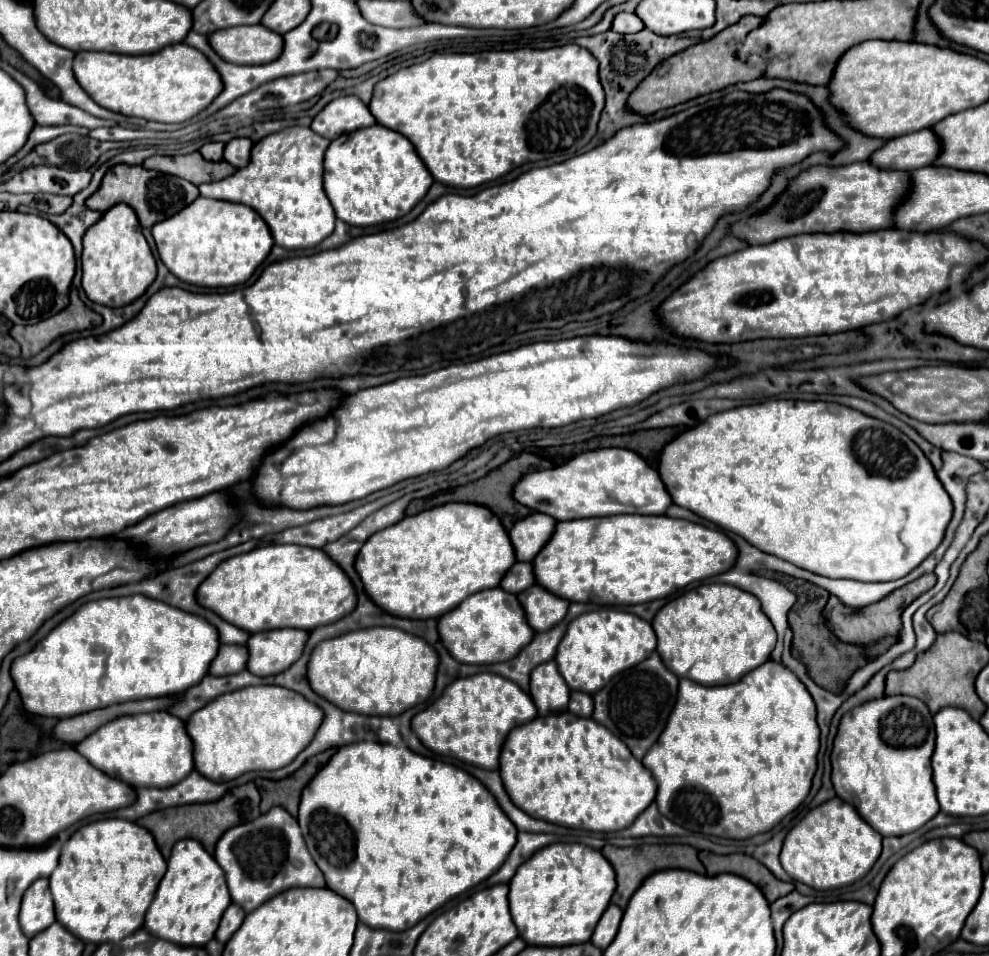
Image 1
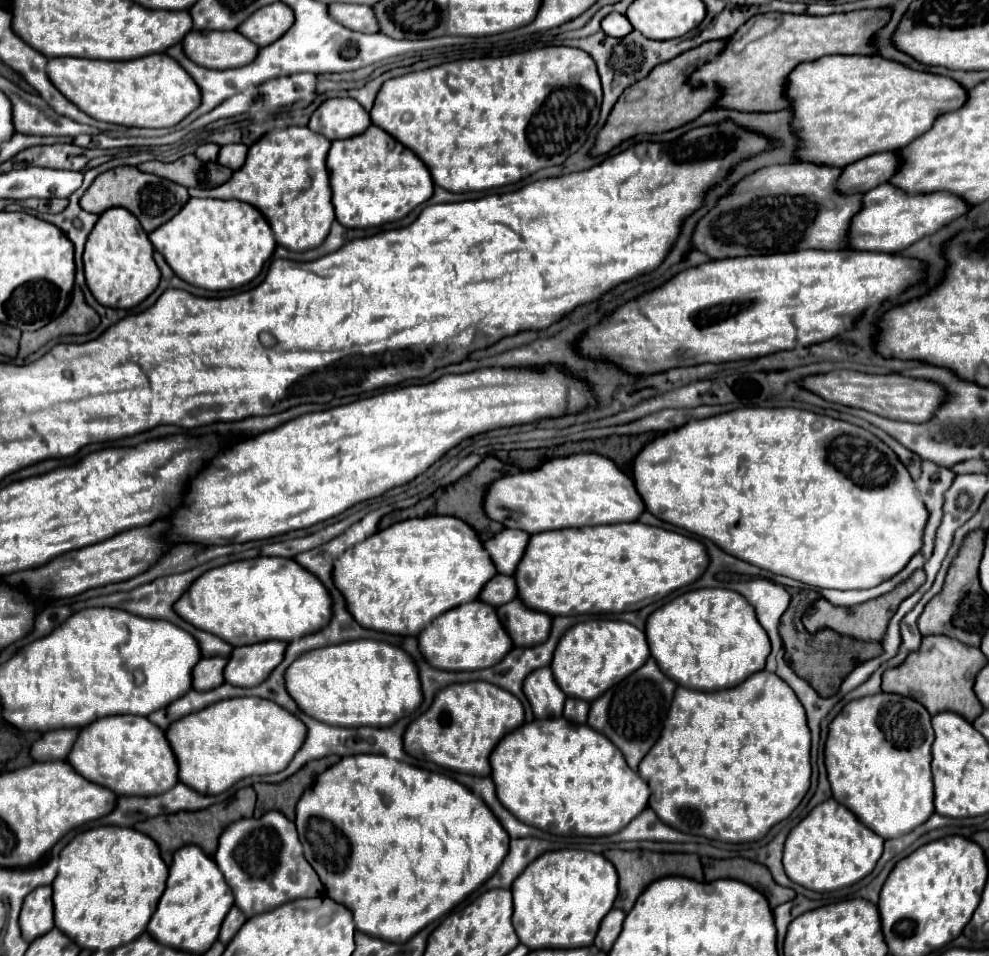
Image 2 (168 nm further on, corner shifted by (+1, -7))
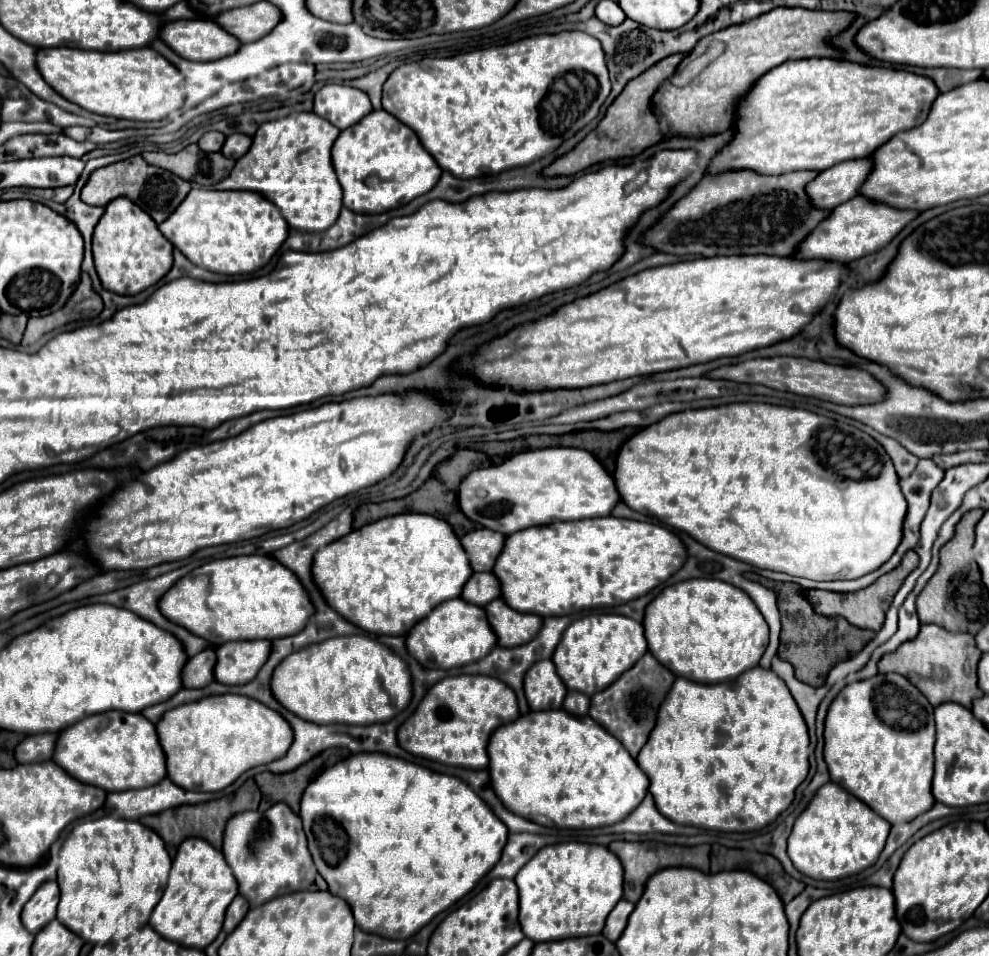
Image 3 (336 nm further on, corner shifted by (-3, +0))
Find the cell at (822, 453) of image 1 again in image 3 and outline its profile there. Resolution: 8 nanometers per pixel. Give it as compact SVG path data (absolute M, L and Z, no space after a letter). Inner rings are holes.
M755 402L685 410L685 412L669 414L663 420L631 436L619 448L617 456L619 458L617 458L615 474L613 474L615 486L619 486L621 502L625 502L631 510L647 512L659 522L689 534L697 542L703 542L707 548L713 548L719 554L727 554L751 566L759 566L763 570L785 572L785 574L801 576L809 580L851 580L851 578L869 574L871 570L877 570L885 560L889 560L889 556L895 552L895 548L901 542L901 524L907 514L907 502L901 496L899 476L893 468L893 462L885 454L883 446L879 446L869 434L857 430L855 426L813 414L809 410L785 408L785 406L773 406L773 404L755 404Z

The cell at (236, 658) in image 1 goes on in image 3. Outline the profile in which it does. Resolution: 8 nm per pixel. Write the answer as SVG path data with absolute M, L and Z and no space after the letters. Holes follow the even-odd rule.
M205 648L203 652L189 658L183 666L181 680L185 688L203 688L213 682L213 666L215 666L215 650Z

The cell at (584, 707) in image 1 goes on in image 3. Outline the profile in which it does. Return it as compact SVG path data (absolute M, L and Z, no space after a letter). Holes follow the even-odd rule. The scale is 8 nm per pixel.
M569 692L565 696L565 702L563 702L563 708L575 716L587 716L587 710L589 710L589 696L585 694L579 694L579 692Z

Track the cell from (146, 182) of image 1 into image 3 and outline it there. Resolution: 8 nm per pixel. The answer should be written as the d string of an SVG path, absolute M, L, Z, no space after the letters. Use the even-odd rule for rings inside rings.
M131 156L127 160L121 160L121 162L95 170L89 176L85 188L81 190L81 200L89 206L107 206L113 198L125 196L125 198L133 200L135 204L139 204L157 224L161 224L165 218L169 218L177 210L177 206L183 202L183 198L187 196L189 190L191 190L189 182L177 178L175 174L171 174L163 168L147 164L141 156Z

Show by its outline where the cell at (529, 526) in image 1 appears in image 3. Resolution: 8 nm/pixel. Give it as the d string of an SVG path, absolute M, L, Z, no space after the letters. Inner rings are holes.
M473 530L467 532L465 536L459 538L465 554L469 556L471 562L471 570L475 572L489 572L495 562L495 558L499 556L501 548L503 548L503 540L505 536L493 530Z

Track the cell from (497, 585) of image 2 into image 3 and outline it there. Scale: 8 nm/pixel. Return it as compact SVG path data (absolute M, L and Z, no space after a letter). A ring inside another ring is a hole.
M479 572L473 574L461 592L461 598L465 602L471 602L475 606L485 606L487 602L499 598L499 582L495 576L491 576L491 572Z

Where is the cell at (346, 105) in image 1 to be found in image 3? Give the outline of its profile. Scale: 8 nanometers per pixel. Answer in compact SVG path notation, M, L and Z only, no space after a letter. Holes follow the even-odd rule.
M327 84L315 94L313 112L339 130L345 130L357 124L363 116L373 110L369 96L363 90L343 86L343 84Z

